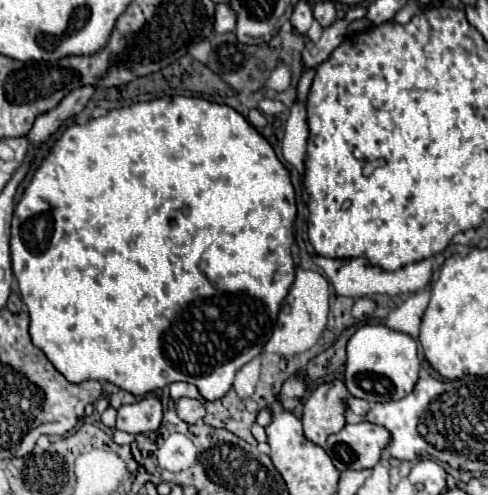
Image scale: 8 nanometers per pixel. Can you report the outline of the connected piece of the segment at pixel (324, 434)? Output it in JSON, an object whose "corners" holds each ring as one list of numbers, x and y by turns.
{"corners":[[342,380,320,384,304,402,302,424,304,434,318,446,324,446,326,438,344,428,348,390]]}

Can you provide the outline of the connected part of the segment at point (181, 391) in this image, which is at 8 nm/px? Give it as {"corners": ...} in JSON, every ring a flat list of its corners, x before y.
{"corners":[[172,382,170,384,170,396,172,400,178,400,182,396,188,396,188,398,200,398,200,392,194,384,188,384,188,382]]}

